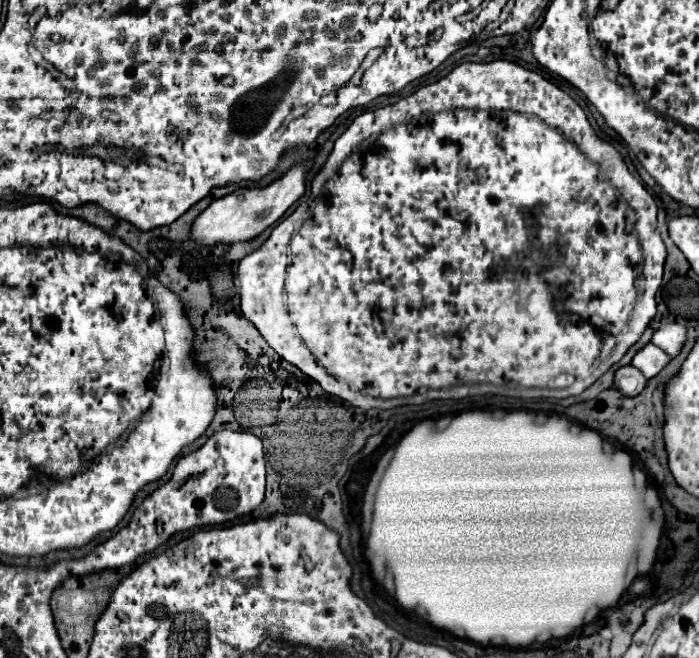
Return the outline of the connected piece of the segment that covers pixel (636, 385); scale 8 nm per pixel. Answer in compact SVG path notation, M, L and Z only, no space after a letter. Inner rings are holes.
M632 365L620 367L616 371L616 389L620 389L626 397L634 397L634 395L642 393L646 383L648 383L648 379L638 369L634 369Z

